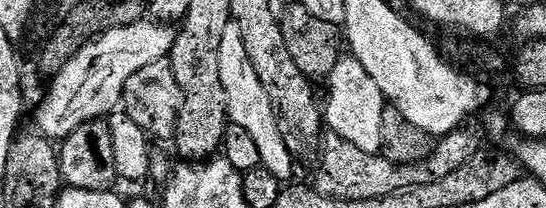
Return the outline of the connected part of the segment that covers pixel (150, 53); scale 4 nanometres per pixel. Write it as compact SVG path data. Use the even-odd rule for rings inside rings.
M143 21L117 27L104 33L99 39L93 39L88 46L80 49L80 53L76 53L76 57L72 57L72 61L68 61L68 65L64 65L64 69L60 69L60 73L54 79L49 80L47 87L50 88L47 89L46 96L43 97L42 104L34 115L35 121L38 122L37 134L45 135L51 141L61 141L76 133L80 125L90 123L94 119L106 119L111 113L119 110L124 85L128 85L128 77L144 69L144 65L152 65L152 61L167 58L174 44L175 34L173 26Z

